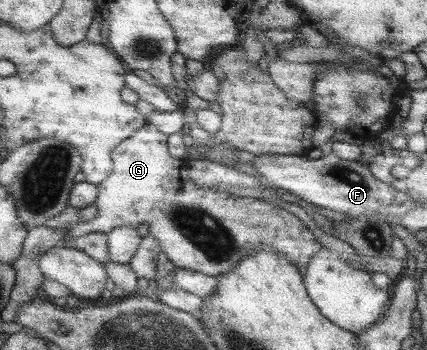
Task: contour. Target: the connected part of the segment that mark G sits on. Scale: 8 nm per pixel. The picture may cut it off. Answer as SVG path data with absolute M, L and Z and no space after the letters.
M146 123L138 128L138 130L135 130L128 138L118 142L118 144L110 151L110 173L108 176L106 176L104 181L101 181L98 183L98 185L96 185L97 195L93 201L93 203L96 205L96 212L94 213L94 216L89 221L79 222L78 224L68 228L68 231L61 236L57 244L62 244L62 240L70 239L70 237L84 236L90 232L107 233L109 230L116 227L129 226L136 228L138 224L146 224L148 232L156 239L160 252L164 252L166 258L168 258L168 260L170 260L170 262L177 269L192 270L206 276L217 277L220 274L226 274L229 270L233 270L233 268L239 264L242 258L244 258L247 254L252 254L257 248L269 246L271 250L281 254L286 260L289 260L296 267L296 270L298 270L298 274L302 275L310 258L312 258L314 254L318 252L318 249L321 248L321 244L316 240L315 235L308 230L308 227L304 226L304 224L299 221L296 216L288 213L284 209L280 209L280 207L270 204L270 202L260 202L260 199L255 199L252 197L237 198L231 195L222 194L220 191L200 189L196 187L196 185L194 185L194 183L192 183L188 177L188 163L182 159L174 159L168 154L168 150L166 149L166 137L167 136L165 134L158 132L158 129L155 126Z

